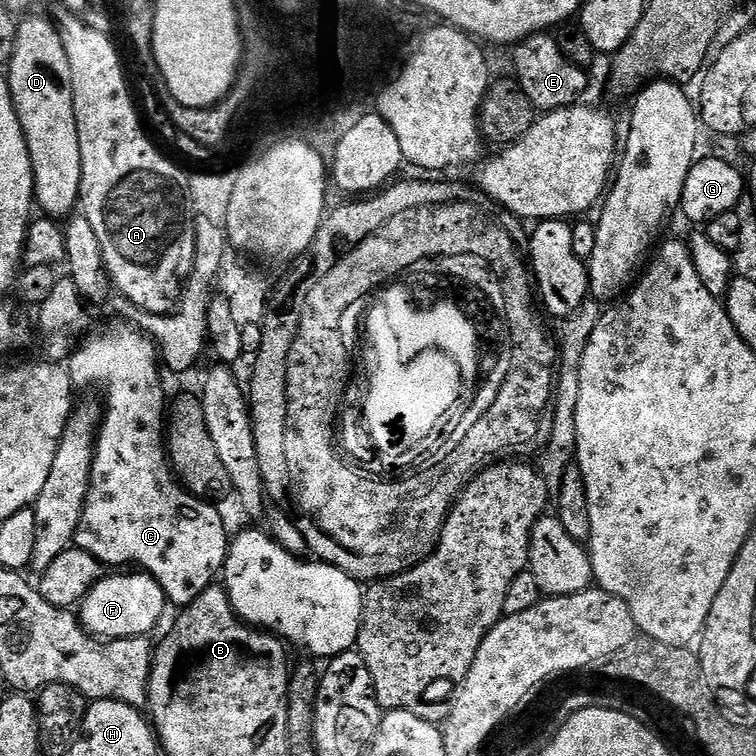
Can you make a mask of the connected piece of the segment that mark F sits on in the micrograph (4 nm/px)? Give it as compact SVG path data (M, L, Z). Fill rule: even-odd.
M108 574L89 590L88 596L79 605L78 619L91 635L108 640L129 640L132 636L152 634L156 628L156 623L164 616L166 597L164 588L151 574L140 575L144 576L112 576L112 574Z

